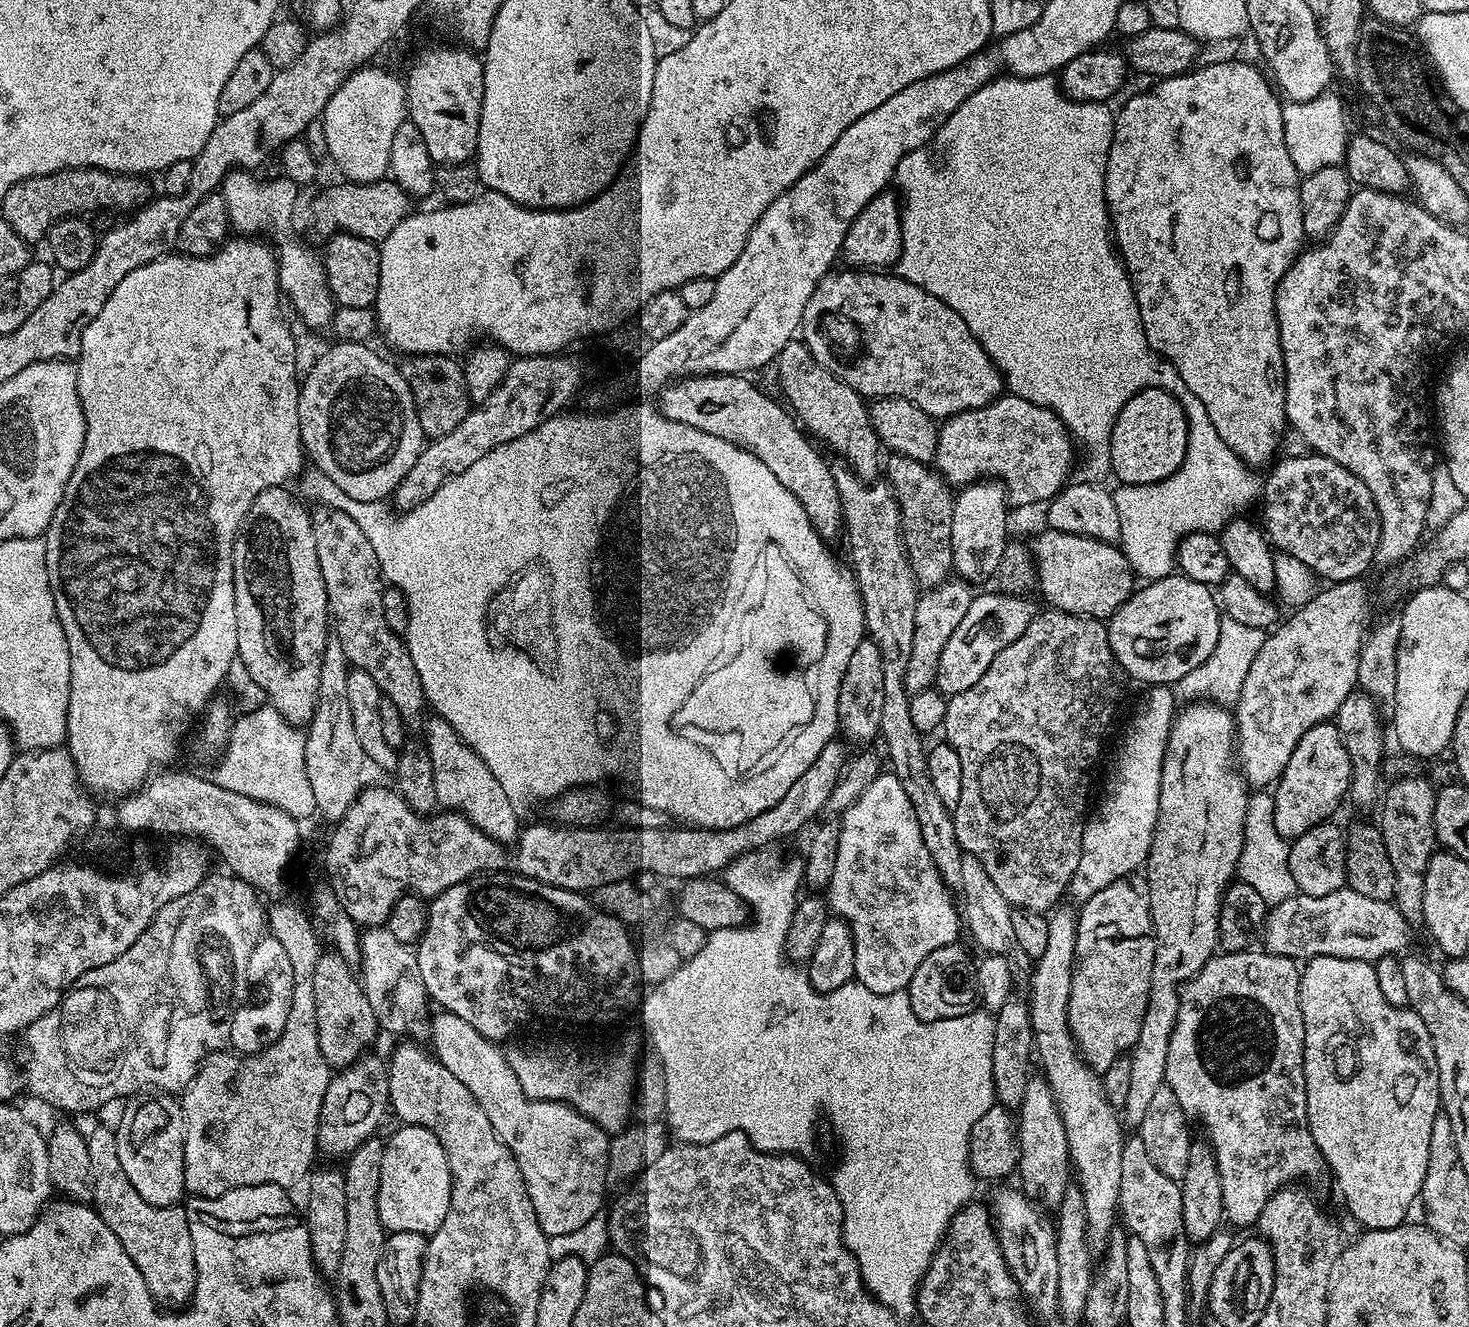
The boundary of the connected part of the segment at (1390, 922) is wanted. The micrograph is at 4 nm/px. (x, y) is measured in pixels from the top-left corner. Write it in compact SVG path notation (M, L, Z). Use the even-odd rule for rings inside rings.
M1350 887L1334 894L1311 896L1299 893L1267 909L1262 925L1263 947L1275 956L1307 962L1319 956L1350 958L1375 962L1391 954L1400 954L1408 944L1410 925L1396 909L1395 903L1366 898Z

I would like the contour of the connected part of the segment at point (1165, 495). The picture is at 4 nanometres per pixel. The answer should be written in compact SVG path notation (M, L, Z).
M1192 416L1187 418L1187 446L1182 466L1174 475L1159 480L1157 483L1121 485L1113 496L1115 509L1120 518L1120 544L1122 550L1137 577L1145 581L1160 580L1173 573L1176 566L1178 544L1185 536L1194 532L1202 532L1204 526L1204 476L1196 472L1196 464L1192 464L1192 456L1196 456L1196 432L1192 432Z

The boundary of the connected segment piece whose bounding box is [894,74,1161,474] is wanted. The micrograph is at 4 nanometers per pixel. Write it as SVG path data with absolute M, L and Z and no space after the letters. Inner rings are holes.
M1000 74L984 84L974 94L970 94L970 98L966 98L966 102L962 102L962 106L958 106L948 120L939 125L938 131L935 133L934 140L940 144L944 144L944 157L941 158L940 164L936 160L931 160L927 156L924 148L916 149L912 153L906 154L897 164L894 184L900 187L899 195L902 197L902 211L900 213L900 225L902 226L902 250L900 258L894 265L895 275L900 276L903 280L914 282L918 286L922 286L930 294L934 294L934 298L938 298L942 302L946 302L946 306L950 306L950 310L954 310L966 322L966 326L970 326L970 334L974 334L974 338L980 341L980 344L986 350L986 354L994 363L1001 373L1006 377L1006 388L1013 396L1020 396L1024 400L1029 400L1032 404L1037 404L1043 408L1049 408L1056 417L1063 422L1065 429L1070 433L1073 441L1088 444L1088 468L1095 474L1100 474L1111 465L1112 459L1108 453L1108 439L1112 437L1112 427L1118 418L1118 414L1122 410L1122 406L1126 406L1126 402L1134 394L1138 394L1142 388L1156 388L1156 360L1160 355L1159 352L1148 356L1148 351L1152 348L1148 344L1146 334L1142 330L1142 318L1138 310L1138 302L1136 301L1136 293L1132 291L1132 279L1128 276L1128 272L1123 266L1123 263L1114 251L1113 241L1110 239L1110 221L1108 218L1108 203L1104 197L1104 179L1106 178L1106 166L1108 165L1108 155L1110 154L1110 146L1112 145L1112 129L1114 127L1114 112L1113 109L1108 109L1109 105L1104 102L1093 102L1090 100L1071 100L1069 96L1065 96L1055 75L1047 76L1014 76L1011 74Z

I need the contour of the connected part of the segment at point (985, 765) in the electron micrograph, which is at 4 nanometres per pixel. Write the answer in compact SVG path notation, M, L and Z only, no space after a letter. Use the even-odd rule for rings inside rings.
M1055 610L1037 611L1033 616L1030 626L1026 626L1026 630L1022 634L1022 638L1018 638L1014 642L1010 642L1010 646L1006 646L998 654L998 658L994 658L994 662L990 662L990 666L986 670L986 674L982 674L982 678L978 678L978 682L974 682L974 686L970 686L970 690L962 690L962 694L951 697L948 701L948 709L944 715L942 732L945 732L947 743L954 746L954 750L958 750L958 758L962 761L962 798L958 798L958 806L954 809L954 819L956 821L956 833L958 834L958 842L961 849L969 856L976 856L978 862L982 862L982 866L990 878L994 881L994 886L998 886L998 890L1002 894L1002 898L1006 898L1006 902L1011 904L1013 909L1029 908L1032 912L1044 912L1055 909L1061 903L1060 895L1063 897L1068 889L1068 883L1072 880L1074 870L1078 870L1078 858L1082 854L1082 834L1084 833L1084 825L1088 812L1088 795L1092 792L1092 771L1096 768L1096 763L1100 760L1100 743L1104 740L1104 735L1108 732L1108 727L1112 724L1112 719L1116 716L1116 707L1120 704L1120 676L1121 669L1116 663L1116 655L1112 653L1112 647L1108 641L1107 627L1099 619L1090 616L1075 616L1069 612L1058 612Z

